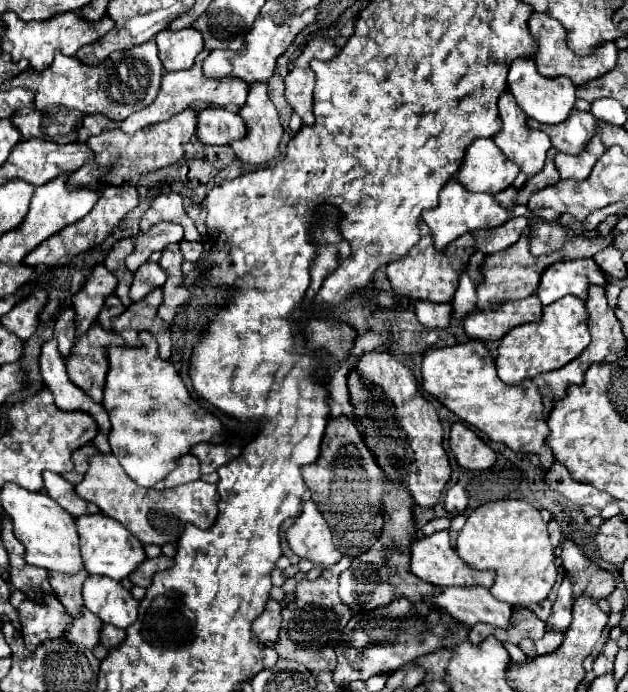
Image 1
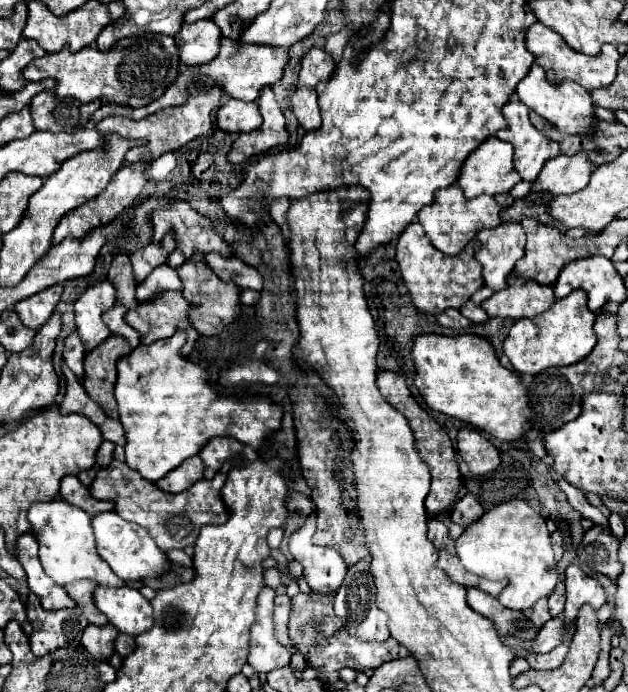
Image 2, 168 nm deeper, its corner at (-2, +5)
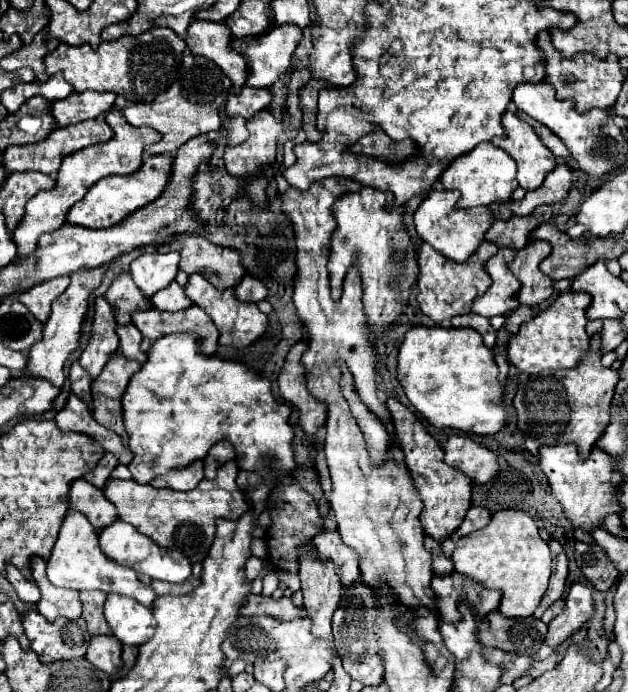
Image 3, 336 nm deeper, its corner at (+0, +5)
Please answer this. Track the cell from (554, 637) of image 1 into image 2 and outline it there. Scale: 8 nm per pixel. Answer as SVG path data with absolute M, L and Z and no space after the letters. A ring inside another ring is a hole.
M561 643L559 647L555 647L553 651L545 653L545 655L539 655L539 653L529 653L527 655L527 661L531 665L531 669L541 669L541 671L547 671L547 669L555 669L559 667L565 657L569 653L569 643Z

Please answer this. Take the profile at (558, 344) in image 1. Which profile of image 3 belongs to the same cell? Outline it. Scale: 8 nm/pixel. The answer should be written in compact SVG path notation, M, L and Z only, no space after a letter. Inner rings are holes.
M571 291L561 295L549 309L533 317L529 323L523 323L519 327L519 333L511 335L509 339L509 347L507 347L509 363L527 375L577 367L579 359L585 355L589 347L589 335L585 333L585 325L587 325L585 311L589 303L591 303L589 293Z

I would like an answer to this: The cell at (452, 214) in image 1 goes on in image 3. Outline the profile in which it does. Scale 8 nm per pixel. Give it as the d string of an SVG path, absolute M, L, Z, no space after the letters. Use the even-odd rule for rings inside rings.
M431 189L425 197L425 201L415 211L415 227L423 241L427 241L435 251L439 251L443 257L465 263L481 245L485 239L487 229L493 223L493 215L487 207L473 207L473 209L455 209L455 203L459 199L457 191L445 191L445 189Z

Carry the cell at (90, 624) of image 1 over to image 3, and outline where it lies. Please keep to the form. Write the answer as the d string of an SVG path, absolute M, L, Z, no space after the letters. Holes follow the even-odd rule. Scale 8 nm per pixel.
M95 635L91 637L89 649L85 659L101 669L107 675L115 675L123 669L123 659L121 659L121 649L123 645L113 637L113 635Z

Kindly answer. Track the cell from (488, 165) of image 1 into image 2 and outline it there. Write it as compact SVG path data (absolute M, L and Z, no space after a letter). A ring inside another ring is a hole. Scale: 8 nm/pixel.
M487 137L469 157L467 163L463 165L463 171L457 179L457 185L465 191L467 199L479 197L481 193L485 195L497 195L497 193L507 193L513 189L515 183L519 183L521 177L513 167L513 147L511 143L505 143L497 137Z

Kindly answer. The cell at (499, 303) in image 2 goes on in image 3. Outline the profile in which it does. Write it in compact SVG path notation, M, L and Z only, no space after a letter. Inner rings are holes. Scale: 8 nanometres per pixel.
M533 241L517 251L515 259L509 263L509 269L521 279L519 303L535 307L553 295L553 281L539 269L539 263L551 253L547 241Z

